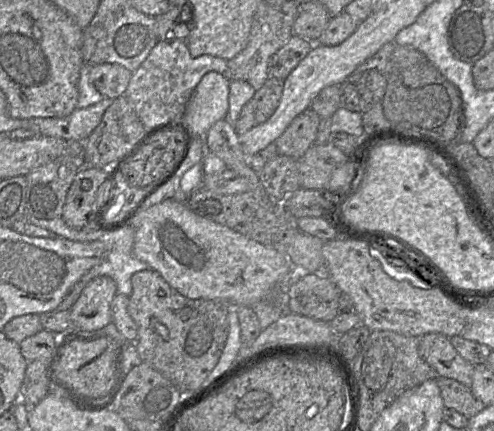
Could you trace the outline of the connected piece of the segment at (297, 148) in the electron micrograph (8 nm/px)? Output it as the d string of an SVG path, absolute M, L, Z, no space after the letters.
M311 108L297 116L274 142L279 155L302 157L315 143L321 117Z

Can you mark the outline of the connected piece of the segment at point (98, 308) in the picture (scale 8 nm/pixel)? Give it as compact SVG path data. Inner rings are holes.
M109 276L92 279L70 309L73 330L101 330L112 324L112 302L117 285Z

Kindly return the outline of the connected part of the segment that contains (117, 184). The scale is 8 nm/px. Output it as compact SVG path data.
M118 173L111 184L108 203L100 223L118 222L129 216L139 206L146 189L130 185L123 174Z

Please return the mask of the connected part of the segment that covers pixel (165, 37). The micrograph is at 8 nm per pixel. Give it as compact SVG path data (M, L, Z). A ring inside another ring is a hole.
M188 5L172 6L165 14L154 18L159 41L185 40L190 32Z

